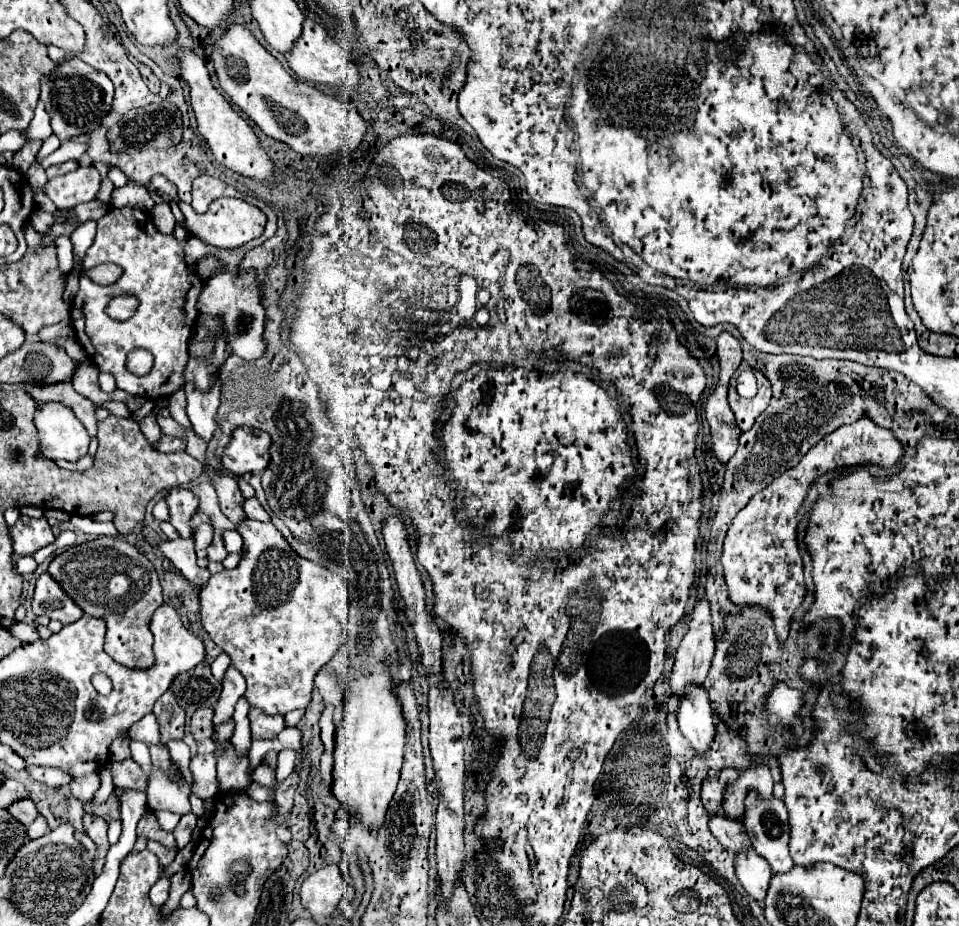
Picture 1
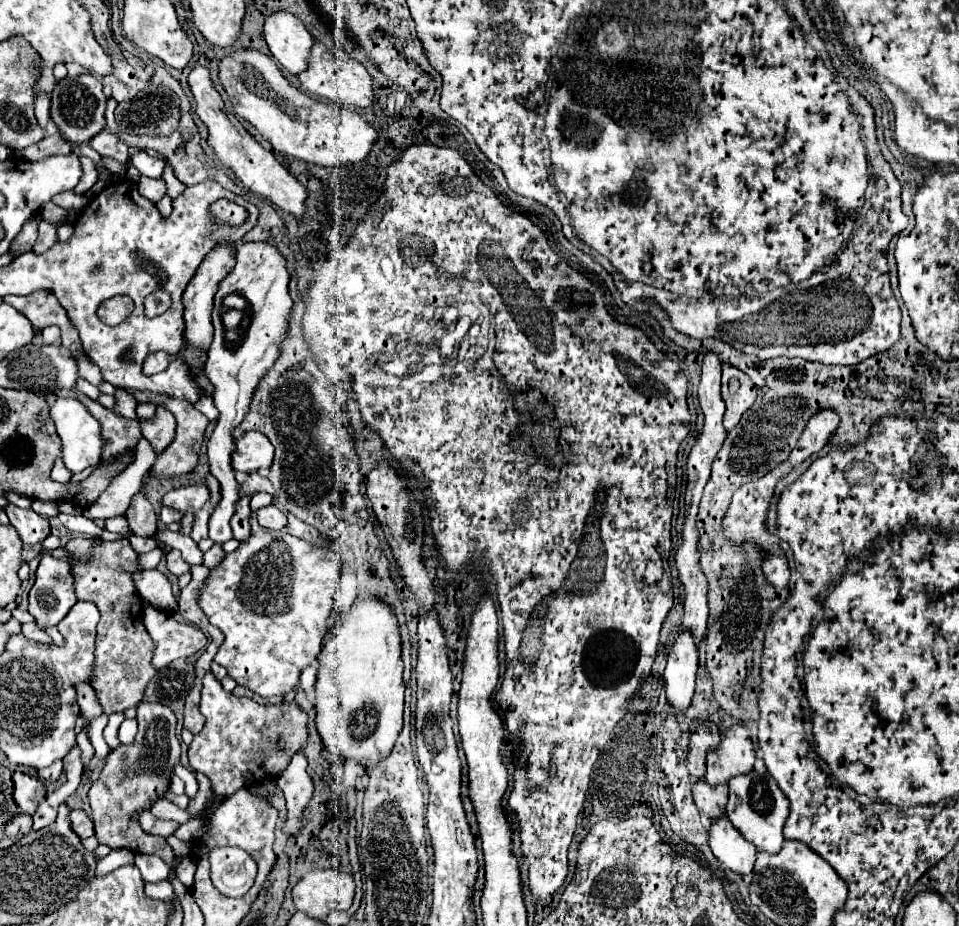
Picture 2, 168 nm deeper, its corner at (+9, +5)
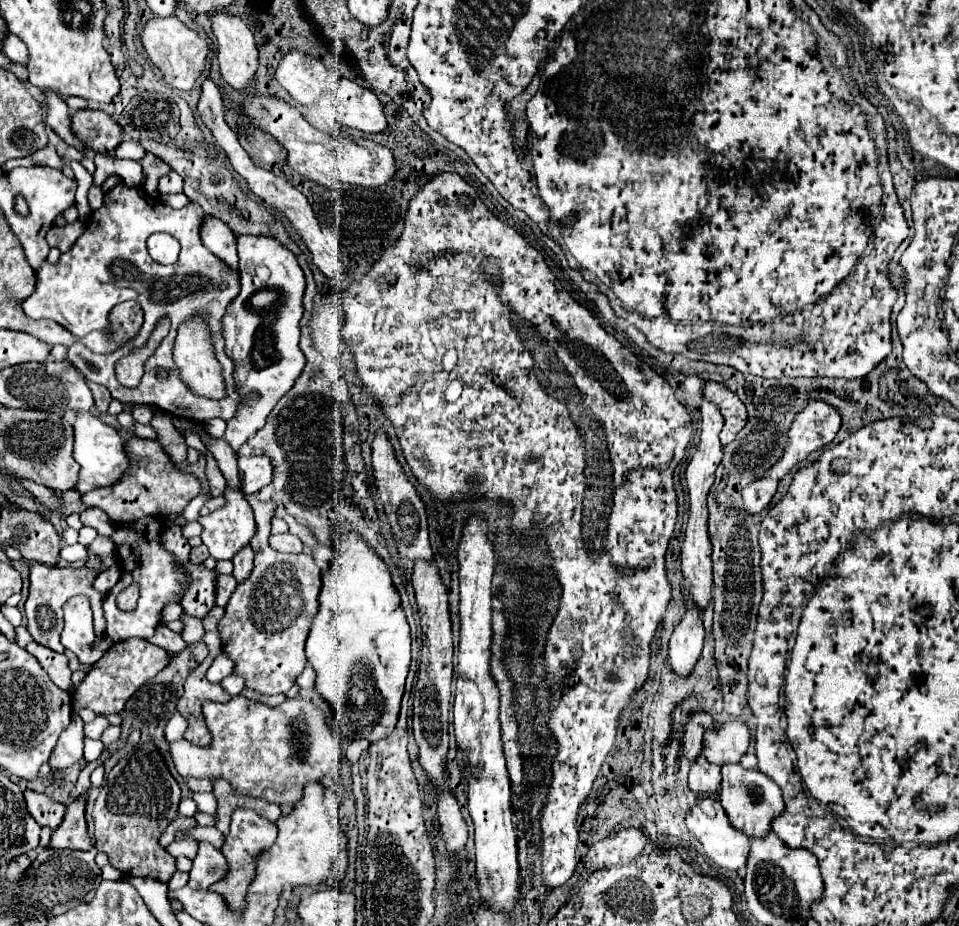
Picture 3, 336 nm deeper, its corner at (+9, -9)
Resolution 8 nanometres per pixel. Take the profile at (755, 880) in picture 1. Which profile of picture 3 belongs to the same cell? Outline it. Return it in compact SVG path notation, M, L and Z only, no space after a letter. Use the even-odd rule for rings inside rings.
M709 796L709 798L697 800L697 804L689 810L687 828L703 844L703 850L705 850L707 858L711 858L717 866L721 866L725 870L733 870L733 872L745 870L751 840L747 840L747 836L743 836L743 832L735 832L735 828L731 828L729 820L727 820L727 814L723 812L723 806L719 804L717 798Z

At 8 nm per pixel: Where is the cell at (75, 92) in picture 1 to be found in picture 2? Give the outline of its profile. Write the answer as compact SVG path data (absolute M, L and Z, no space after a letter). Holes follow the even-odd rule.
M81 74L77 80L61 80L51 92L51 118L65 140L73 144L89 142L105 128L105 94L93 74Z

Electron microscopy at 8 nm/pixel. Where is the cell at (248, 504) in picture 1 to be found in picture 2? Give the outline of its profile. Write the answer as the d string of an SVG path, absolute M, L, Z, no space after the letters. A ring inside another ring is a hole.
M275 506L261 508L257 512L257 518L259 518L259 524L263 528L269 528L269 530L285 530L285 526L287 526L285 514L279 508L275 508Z

